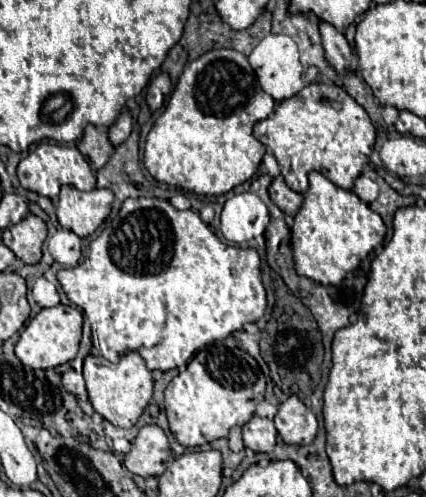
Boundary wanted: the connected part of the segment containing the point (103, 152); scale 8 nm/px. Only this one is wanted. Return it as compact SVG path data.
M95 126L85 128L85 134L83 134L81 142L77 144L77 148L89 160L89 166L95 172L105 166L105 162L111 158L113 150L115 150L107 138L107 130L95 128Z

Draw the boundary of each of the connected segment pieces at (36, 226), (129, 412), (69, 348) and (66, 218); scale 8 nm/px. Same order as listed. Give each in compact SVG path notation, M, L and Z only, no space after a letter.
M29 214L19 224L3 230L5 246L29 266L41 260L41 248L43 248L45 236L47 236L47 226L35 214Z
M127 352L117 364L108 364L108 361L102 357L87 356L83 366L83 376L95 412L99 412L105 420L121 428L133 428L137 424L139 416L143 414L153 394L151 372L147 370L143 358L137 352Z
M53 306L53 308L43 308L21 332L19 342L15 344L15 354L17 358L35 370L47 370L55 368L59 364L71 362L77 356L79 350L79 340L81 340L81 326L83 326L83 314L73 308L73 306Z
M61 186L55 212L63 228L85 238L93 234L109 216L111 204L113 204L111 190L95 188L91 192L81 192L73 186Z

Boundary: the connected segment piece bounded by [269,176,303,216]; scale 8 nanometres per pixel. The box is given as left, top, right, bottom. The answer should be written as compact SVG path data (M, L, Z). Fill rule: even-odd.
M283 176L273 178L273 182L271 182L271 186L269 186L269 196L271 196L271 200L273 200L285 214L289 214L289 216L295 216L295 214L299 212L301 204L303 204L303 196L301 196L299 192L293 192L293 190L285 184Z

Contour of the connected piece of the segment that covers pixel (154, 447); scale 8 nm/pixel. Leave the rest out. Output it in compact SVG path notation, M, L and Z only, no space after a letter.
M143 426L137 438L131 442L131 452L125 456L125 466L129 472L149 478L161 476L167 460L171 458L171 448L167 436L159 426Z

